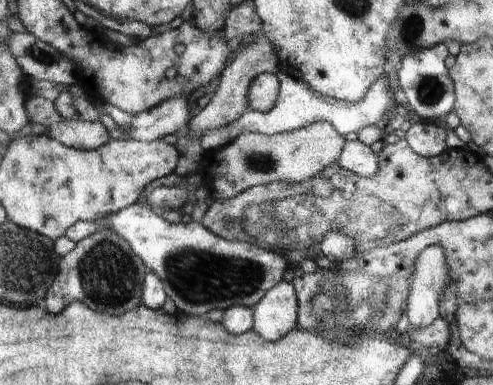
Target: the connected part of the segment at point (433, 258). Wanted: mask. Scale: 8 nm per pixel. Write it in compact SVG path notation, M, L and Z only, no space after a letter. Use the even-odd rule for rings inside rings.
M438 245L426 247L410 278L406 316L412 328L428 326L440 318L441 298L450 283L449 263L444 249Z

